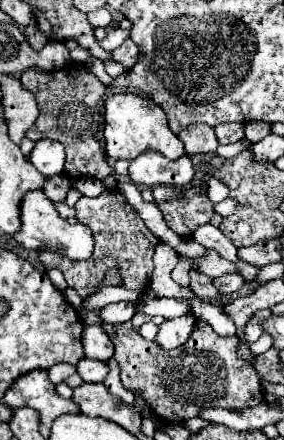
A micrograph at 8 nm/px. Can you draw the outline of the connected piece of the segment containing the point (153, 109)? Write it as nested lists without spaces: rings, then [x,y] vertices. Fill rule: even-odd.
[[[122,92],[122,94],[108,94],[104,100],[106,110],[106,124],[104,124],[104,140],[106,140],[106,154],[114,160],[118,158],[136,158],[146,150],[158,150],[166,158],[176,160],[184,154],[184,144],[178,140],[174,132],[168,128],[166,114],[158,104],[142,94]]]

